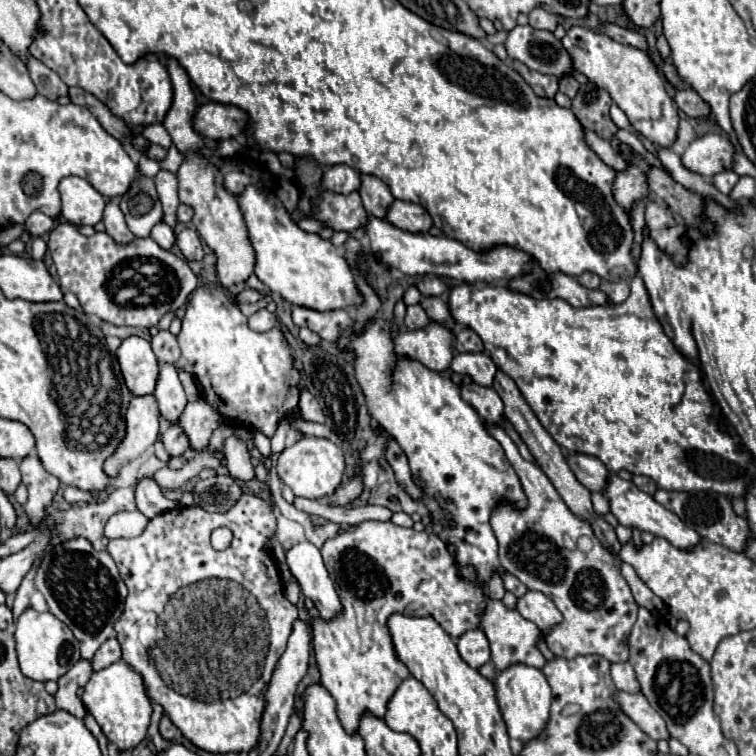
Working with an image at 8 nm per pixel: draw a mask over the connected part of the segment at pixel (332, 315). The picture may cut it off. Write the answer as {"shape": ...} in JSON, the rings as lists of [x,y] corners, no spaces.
{"shape":[[[292,306],[292,318],[298,328],[306,326],[318,332],[322,340],[328,340],[328,342],[336,342],[338,334],[346,330],[348,326],[352,326],[350,314],[342,308],[320,312],[320,310],[312,310],[306,306]]]}

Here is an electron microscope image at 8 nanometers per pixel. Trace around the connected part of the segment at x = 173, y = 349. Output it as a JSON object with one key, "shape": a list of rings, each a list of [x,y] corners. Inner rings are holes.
{"shape":[[[170,330],[156,332],[152,336],[150,344],[152,344],[152,350],[154,350],[158,362],[176,364],[176,360],[180,358],[180,348],[178,348],[178,342],[176,342],[176,336],[170,334]]]}

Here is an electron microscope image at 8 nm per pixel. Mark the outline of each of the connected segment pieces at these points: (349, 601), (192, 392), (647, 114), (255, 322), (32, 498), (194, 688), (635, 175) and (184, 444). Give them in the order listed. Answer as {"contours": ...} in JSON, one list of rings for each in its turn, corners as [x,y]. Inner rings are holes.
{"contours":[[[[368,520],[368,522],[358,524],[358,528],[356,528],[354,532],[342,532],[342,534],[338,534],[336,538],[328,540],[328,542],[322,546],[322,558],[324,558],[324,564],[326,564],[330,576],[332,576],[332,572],[338,570],[334,582],[336,582],[336,586],[340,586],[338,592],[340,592],[340,598],[342,598],[344,614],[338,616],[338,618],[334,618],[334,620],[330,620],[330,622],[326,622],[326,620],[322,620],[322,618],[312,620],[312,644],[314,644],[314,650],[316,650],[318,668],[320,668],[320,684],[322,684],[322,686],[332,694],[332,698],[336,700],[338,718],[340,718],[344,730],[346,730],[348,734],[356,734],[356,732],[358,732],[358,722],[360,722],[360,718],[362,718],[364,714],[370,714],[370,716],[376,716],[376,718],[384,718],[388,700],[392,698],[392,694],[396,692],[396,688],[400,686],[400,682],[402,682],[404,678],[410,676],[410,674],[408,674],[408,668],[406,668],[406,666],[396,658],[396,654],[394,654],[392,640],[390,640],[390,634],[388,634],[388,630],[386,630],[386,618],[388,618],[390,614],[394,614],[394,612],[402,612],[402,614],[410,614],[410,616],[426,616],[426,614],[430,614],[430,616],[436,618],[436,622],[438,622],[452,638],[458,638],[458,636],[464,634],[466,630],[478,628],[480,614],[482,614],[482,610],[484,610],[486,604],[484,604],[484,596],[482,596],[482,590],[480,590],[480,588],[476,588],[474,584],[470,584],[470,582],[458,578],[454,560],[452,560],[452,556],[448,554],[446,544],[444,544],[436,534],[416,532],[414,528],[400,528],[400,526],[392,524],[392,522],[374,522],[374,520]]],[[[180,368],[180,372],[178,372],[178,376],[180,376],[180,382],[182,382],[182,386],[184,386],[186,398],[188,398],[190,402],[200,400],[200,398],[202,398],[202,392],[200,392],[200,386],[198,386],[196,378],[194,378],[190,372],[182,370],[182,368]]],[[[572,26],[562,38],[562,44],[570,54],[574,68],[594,84],[608,90],[614,102],[628,116],[634,130],[658,146],[672,146],[678,130],[678,112],[672,98],[666,94],[664,78],[644,50],[614,42],[606,34],[598,34],[580,26]]],[[[262,308],[262,310],[258,310],[256,314],[252,314],[248,318],[248,324],[256,332],[268,332],[268,330],[272,330],[278,324],[278,320],[276,320],[276,314],[272,314],[266,308]]],[[[28,454],[20,460],[20,472],[22,482],[28,488],[28,502],[24,508],[30,516],[30,522],[38,524],[48,514],[46,510],[50,508],[50,502],[60,488],[60,480],[44,470],[36,454]]],[[[242,494],[242,498],[236,502],[234,508],[230,508],[226,514],[210,514],[210,512],[204,512],[202,508],[196,508],[196,506],[190,506],[190,508],[174,508],[170,512],[164,512],[164,514],[158,514],[156,518],[152,518],[146,526],[146,530],[136,536],[136,538],[118,538],[118,540],[110,540],[108,542],[108,552],[110,556],[114,558],[118,570],[120,570],[120,576],[124,580],[124,584],[128,586],[128,598],[126,598],[126,608],[120,616],[120,620],[116,622],[114,630],[116,630],[116,638],[120,642],[120,648],[122,648],[122,660],[142,676],[142,682],[144,682],[144,688],[146,688],[146,694],[152,702],[160,704],[164,708],[164,714],[172,720],[172,724],[176,728],[180,728],[180,732],[194,744],[198,746],[200,750],[206,750],[206,752],[250,752],[254,748],[254,742],[258,742],[258,722],[262,720],[262,698],[264,698],[264,692],[266,692],[266,686],[272,678],[272,672],[274,672],[274,666],[278,662],[278,658],[282,656],[282,650],[286,650],[286,638],[290,636],[290,630],[292,630],[292,622],[298,618],[298,610],[294,604],[290,604],[284,596],[284,586],[282,586],[282,578],[280,578],[280,572],[278,572],[278,566],[270,554],[270,548],[268,548],[268,542],[270,538],[276,534],[276,512],[274,508],[254,496],[254,494]],[[218,526],[226,526],[232,530],[234,534],[234,540],[232,544],[218,552],[212,548],[210,544],[210,532]]],[[[628,166],[626,172],[618,174],[616,184],[614,184],[614,196],[626,210],[632,208],[634,200],[646,198],[646,174],[642,174],[642,166]]],[[[172,424],[160,436],[160,440],[162,440],[162,444],[164,444],[164,448],[168,450],[170,456],[182,456],[184,450],[190,448],[190,442],[188,442],[188,438],[186,438],[186,434],[184,434],[184,430],[182,430],[180,424]]]]}

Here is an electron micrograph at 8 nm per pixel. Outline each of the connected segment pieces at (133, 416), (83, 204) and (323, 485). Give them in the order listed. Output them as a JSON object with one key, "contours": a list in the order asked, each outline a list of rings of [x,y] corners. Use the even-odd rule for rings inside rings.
{"contours":[[[[154,394],[146,396],[134,396],[130,398],[128,412],[126,412],[126,438],[122,440],[122,446],[106,460],[106,474],[110,478],[116,478],[118,472],[134,458],[138,458],[148,446],[152,446],[158,438],[158,402]]],[[[78,176],[62,178],[58,184],[58,192],[62,196],[62,216],[70,224],[94,226],[102,220],[106,200],[84,178]]],[[[302,436],[296,444],[284,448],[284,452],[280,452],[280,458],[276,462],[280,480],[288,484],[296,496],[304,496],[312,500],[330,496],[342,482],[344,468],[346,464],[342,450],[328,438],[316,438],[316,436]]]]}

